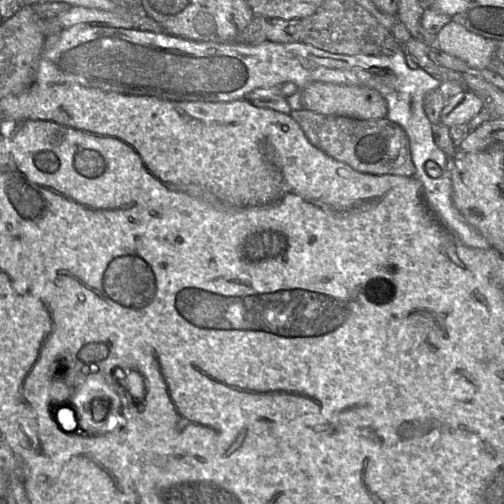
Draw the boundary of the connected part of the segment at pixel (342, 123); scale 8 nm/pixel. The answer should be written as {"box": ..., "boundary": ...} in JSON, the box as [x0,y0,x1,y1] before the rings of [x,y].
{"box":[290,109,415,177],"boundary":[[[305,109],[292,110],[290,116],[301,126],[314,146],[358,172],[405,177],[415,174],[409,138],[401,126],[388,118],[358,120],[344,116],[324,115]]]}

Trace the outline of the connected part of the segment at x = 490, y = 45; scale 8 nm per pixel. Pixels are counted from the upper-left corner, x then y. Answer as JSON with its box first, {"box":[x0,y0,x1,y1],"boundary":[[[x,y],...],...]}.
{"box":[436,21,497,69],"boundary":[[[450,21],[436,34],[437,51],[464,61],[469,69],[487,69],[496,49],[497,40],[485,38]]]}

